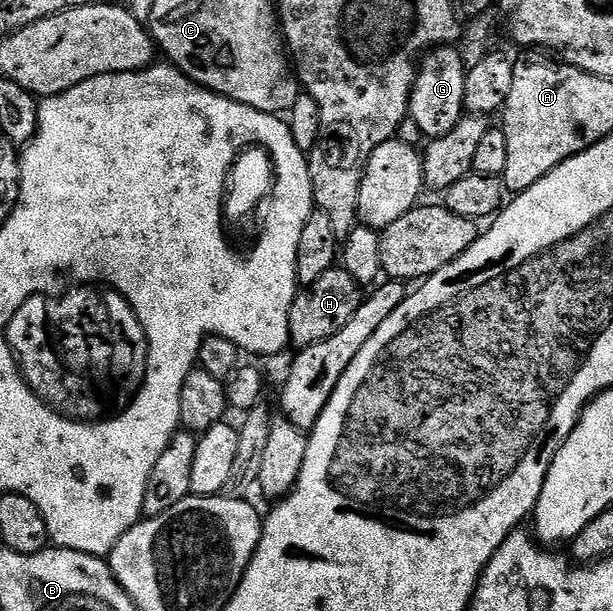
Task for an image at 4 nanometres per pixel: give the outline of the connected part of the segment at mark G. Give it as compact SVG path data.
M455 45L432 47L420 59L415 72L415 83L411 87L407 110L428 140L445 137L445 133L454 129L457 121L461 121L465 114L465 77L468 64L463 63L463 55L459 49Z

